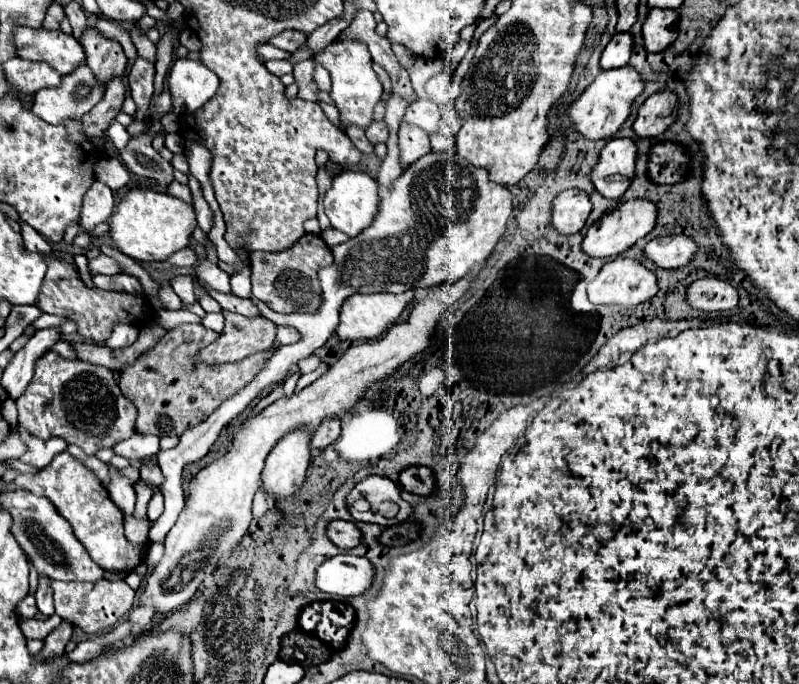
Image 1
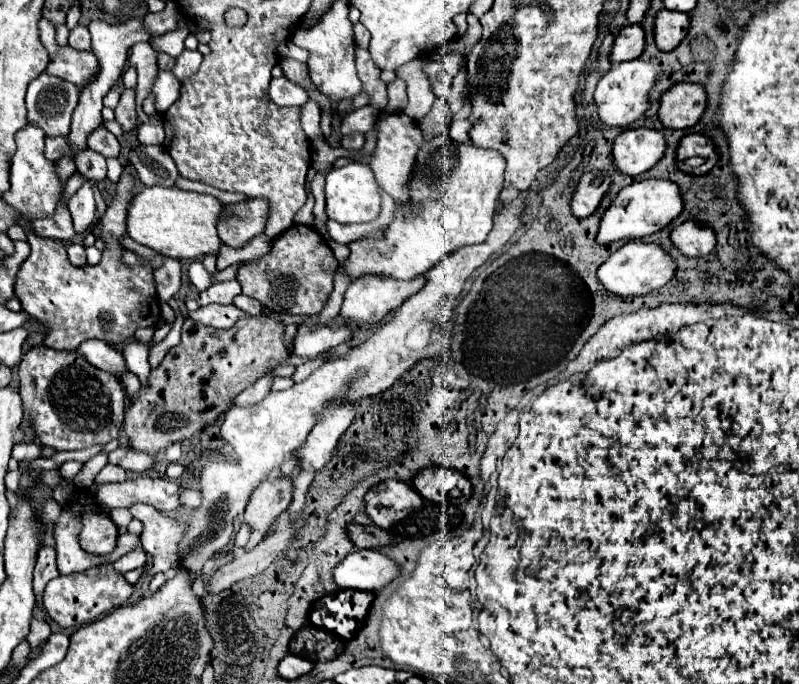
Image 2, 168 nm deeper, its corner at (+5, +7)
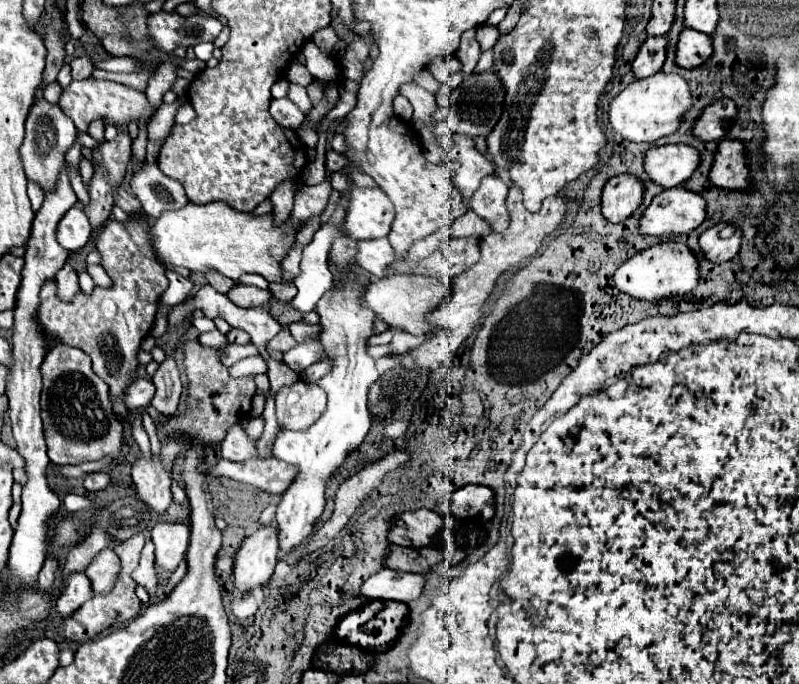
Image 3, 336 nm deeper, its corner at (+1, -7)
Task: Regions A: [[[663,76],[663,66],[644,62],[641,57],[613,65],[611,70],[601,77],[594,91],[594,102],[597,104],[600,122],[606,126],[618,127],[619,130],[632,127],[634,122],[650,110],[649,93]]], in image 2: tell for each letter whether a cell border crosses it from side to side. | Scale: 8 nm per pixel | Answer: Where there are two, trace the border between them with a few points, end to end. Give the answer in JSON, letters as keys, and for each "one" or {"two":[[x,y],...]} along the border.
{"A":"one"}

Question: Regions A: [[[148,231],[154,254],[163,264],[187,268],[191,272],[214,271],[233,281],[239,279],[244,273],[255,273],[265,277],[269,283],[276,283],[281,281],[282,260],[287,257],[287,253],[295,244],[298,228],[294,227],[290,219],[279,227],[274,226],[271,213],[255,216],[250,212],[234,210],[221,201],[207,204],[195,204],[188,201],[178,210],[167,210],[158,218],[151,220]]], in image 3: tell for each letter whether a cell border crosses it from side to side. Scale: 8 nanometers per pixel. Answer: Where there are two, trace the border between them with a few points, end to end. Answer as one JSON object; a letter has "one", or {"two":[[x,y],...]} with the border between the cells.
{"A":"one"}

